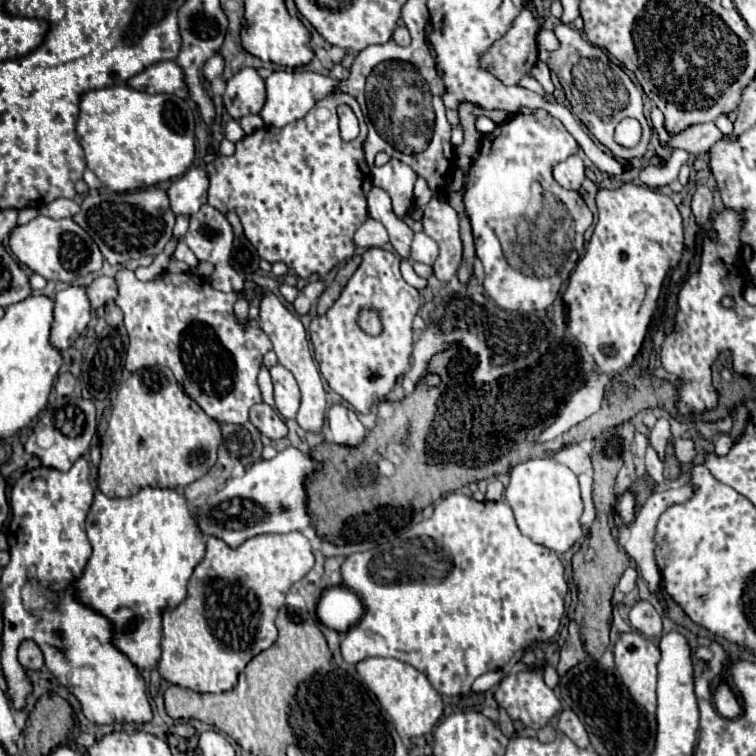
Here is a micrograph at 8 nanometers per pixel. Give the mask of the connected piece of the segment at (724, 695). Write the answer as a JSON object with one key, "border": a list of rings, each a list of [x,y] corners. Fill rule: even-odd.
{"border":[[[719,684],[715,690],[715,706],[721,716],[737,718],[741,714],[741,704],[727,684]]]}

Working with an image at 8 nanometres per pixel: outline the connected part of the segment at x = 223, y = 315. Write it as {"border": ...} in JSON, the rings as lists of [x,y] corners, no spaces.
{"border":[[[123,268],[115,276],[117,282],[117,298],[115,304],[125,314],[125,328],[129,334],[129,348],[127,348],[127,360],[125,368],[129,372],[137,372],[143,366],[167,366],[177,382],[185,388],[187,396],[195,400],[207,416],[217,420],[219,424],[245,424],[249,418],[249,408],[253,404],[261,402],[261,392],[257,386],[257,374],[261,368],[263,356],[271,350],[269,338],[263,334],[257,322],[249,322],[247,328],[243,328],[233,314],[233,304],[237,298],[251,300],[255,292],[255,284],[245,280],[245,288],[241,292],[219,292],[215,290],[209,280],[185,272],[185,274],[171,274],[163,272],[151,282],[137,280],[135,272]]]}

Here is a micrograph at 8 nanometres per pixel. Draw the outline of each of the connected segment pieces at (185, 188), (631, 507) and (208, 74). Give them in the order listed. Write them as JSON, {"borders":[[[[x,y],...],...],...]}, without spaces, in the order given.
{"borders":[[[[191,168],[185,176],[179,176],[167,188],[171,212],[175,216],[191,216],[207,202],[207,172],[203,168]]],[[[625,490],[619,500],[619,518],[623,526],[629,526],[635,520],[635,492]]],[[[215,54],[215,56],[211,56],[211,58],[205,62],[203,74],[205,74],[205,78],[211,82],[213,78],[217,78],[217,76],[223,72],[223,68],[225,68],[223,56],[221,56],[221,54]]]]}

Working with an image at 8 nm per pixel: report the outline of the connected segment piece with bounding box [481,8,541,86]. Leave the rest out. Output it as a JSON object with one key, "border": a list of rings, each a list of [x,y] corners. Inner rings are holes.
{"border":[[[523,8],[515,18],[511,30],[487,50],[481,58],[481,66],[493,76],[503,80],[507,86],[517,84],[537,62],[537,34],[541,22]]]}

